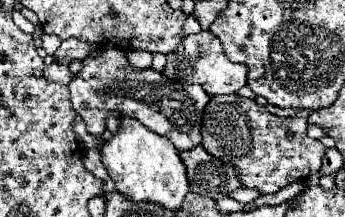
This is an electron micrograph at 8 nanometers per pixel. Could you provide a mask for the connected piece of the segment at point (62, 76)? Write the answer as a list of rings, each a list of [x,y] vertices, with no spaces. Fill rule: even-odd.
[[[53,61],[45,71],[43,71],[43,77],[47,79],[47,81],[55,81],[55,83],[69,83],[71,79],[73,79],[73,73],[69,71],[69,67],[67,65],[63,65],[63,63],[59,63],[59,61]]]

